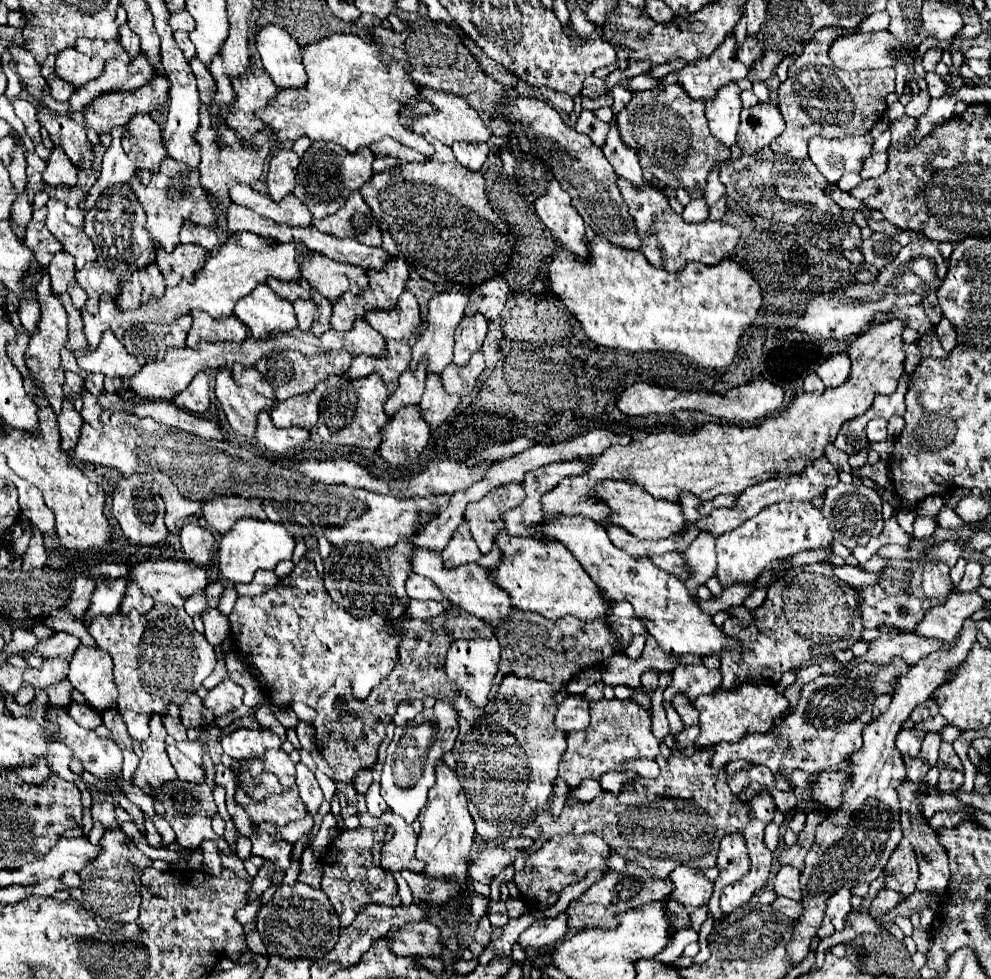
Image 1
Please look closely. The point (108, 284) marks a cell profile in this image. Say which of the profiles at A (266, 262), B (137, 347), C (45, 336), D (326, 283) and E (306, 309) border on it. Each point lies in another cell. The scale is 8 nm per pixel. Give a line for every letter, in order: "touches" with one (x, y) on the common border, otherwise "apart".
A: touches (98, 303)
B: apart
C: apart
D: apart
E: apart

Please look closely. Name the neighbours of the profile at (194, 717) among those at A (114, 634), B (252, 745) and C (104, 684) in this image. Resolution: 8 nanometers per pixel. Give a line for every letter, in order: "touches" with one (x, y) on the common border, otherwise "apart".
A: touches (187, 698)
B: apart
C: apart

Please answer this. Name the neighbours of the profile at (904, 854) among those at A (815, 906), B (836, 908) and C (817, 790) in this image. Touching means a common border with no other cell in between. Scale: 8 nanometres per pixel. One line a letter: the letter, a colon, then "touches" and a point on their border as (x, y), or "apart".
A: touches (891, 853)
B: apart
C: apart

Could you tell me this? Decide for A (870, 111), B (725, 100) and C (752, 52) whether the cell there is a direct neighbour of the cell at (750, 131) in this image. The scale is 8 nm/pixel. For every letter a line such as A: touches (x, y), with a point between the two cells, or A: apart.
A: touches (784, 125)
B: touches (738, 125)
C: apart

